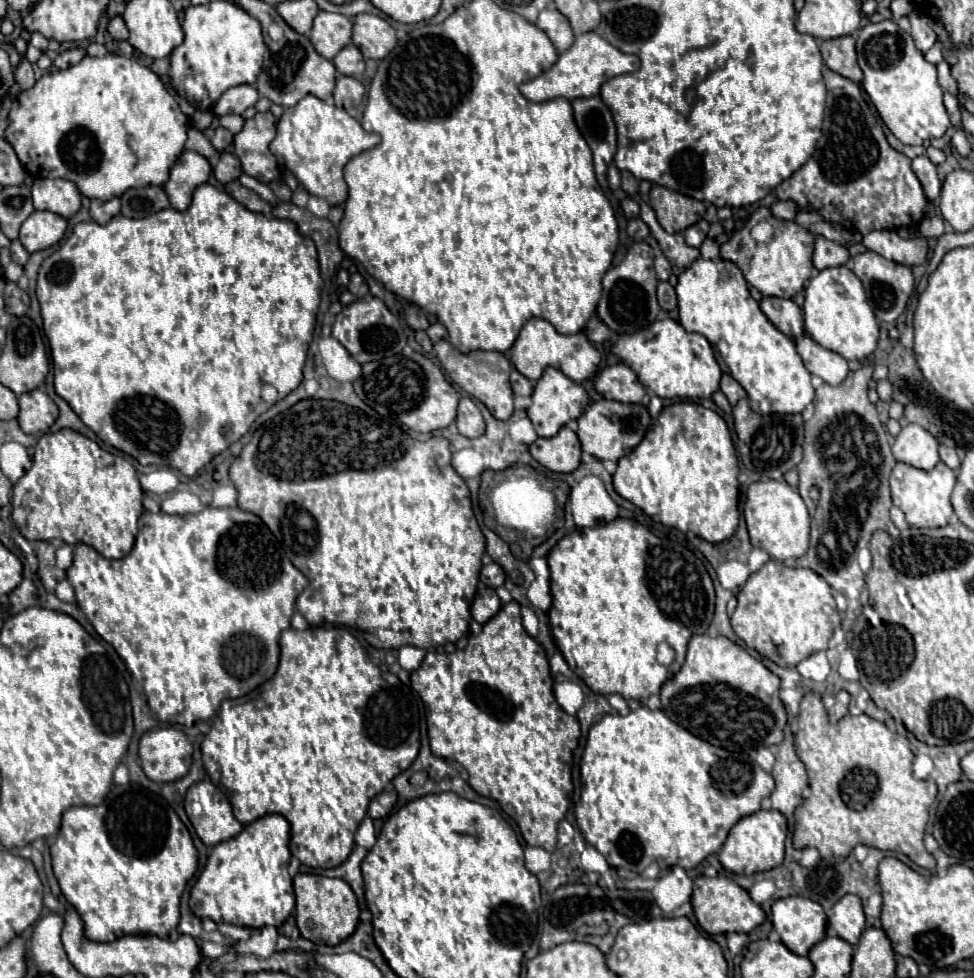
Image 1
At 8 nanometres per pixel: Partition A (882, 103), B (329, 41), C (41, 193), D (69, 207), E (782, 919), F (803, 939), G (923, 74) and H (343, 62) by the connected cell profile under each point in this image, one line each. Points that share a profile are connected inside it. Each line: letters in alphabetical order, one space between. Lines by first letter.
A G
B
C D
E F
H

